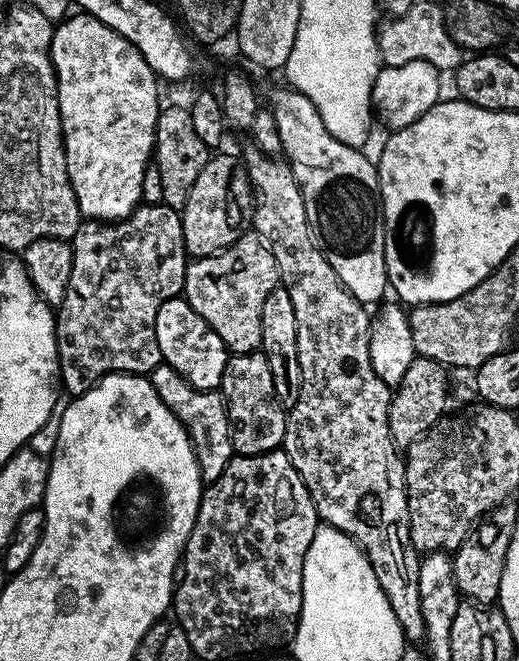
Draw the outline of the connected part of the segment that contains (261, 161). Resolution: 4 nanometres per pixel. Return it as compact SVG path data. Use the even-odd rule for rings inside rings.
M255 146L249 147L249 149L248 153L243 153L242 159L248 170L248 177L252 183L252 194L254 197L250 224L256 235L264 239L268 249L274 254L274 262L278 266L278 274L280 275L280 284L290 294L290 303L294 305L294 318L298 322L298 362L302 366L302 394L298 394L298 402L295 406L287 409L286 415L288 421L286 422L286 434L284 435L282 451L290 458L294 470L298 470L298 474L302 478L302 482L306 486L306 490L314 502L317 517L319 517L327 527L342 530L342 534L346 534L350 537L350 539L363 550L365 558L370 562L370 566L378 578L378 586L382 586L382 590L390 602L390 610L394 610L394 618L398 618L398 626L402 626L405 641L423 641L424 623L422 622L422 602L418 598L418 570L420 569L421 557L418 555L416 547L412 544L412 535L410 534L408 487L406 486L406 474L404 473L405 457L402 455L401 449L396 445L394 438L390 434L388 411L390 410L393 389L389 387L386 382L382 381L380 377L376 376L374 368L371 365L369 309L356 301L355 298L345 290L344 283L340 281L338 274L334 274L330 262L324 257L324 252L320 249L320 245L317 244L316 239L312 237L312 231L306 222L306 206L302 202L302 190L300 189L300 183L294 178L292 165L275 156L264 155L264 153Z

